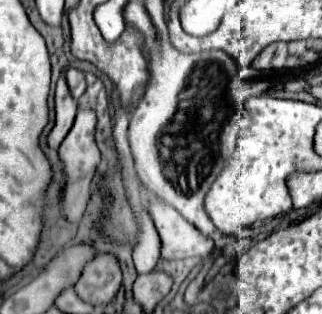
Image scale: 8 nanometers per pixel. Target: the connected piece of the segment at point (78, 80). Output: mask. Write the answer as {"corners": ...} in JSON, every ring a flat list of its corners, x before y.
{"corners":[[72,66,72,68,68,68,68,72,66,72,66,80,68,80,70,94,78,100,78,98,84,94,84,90,86,90,86,78,84,78,84,72]]}

